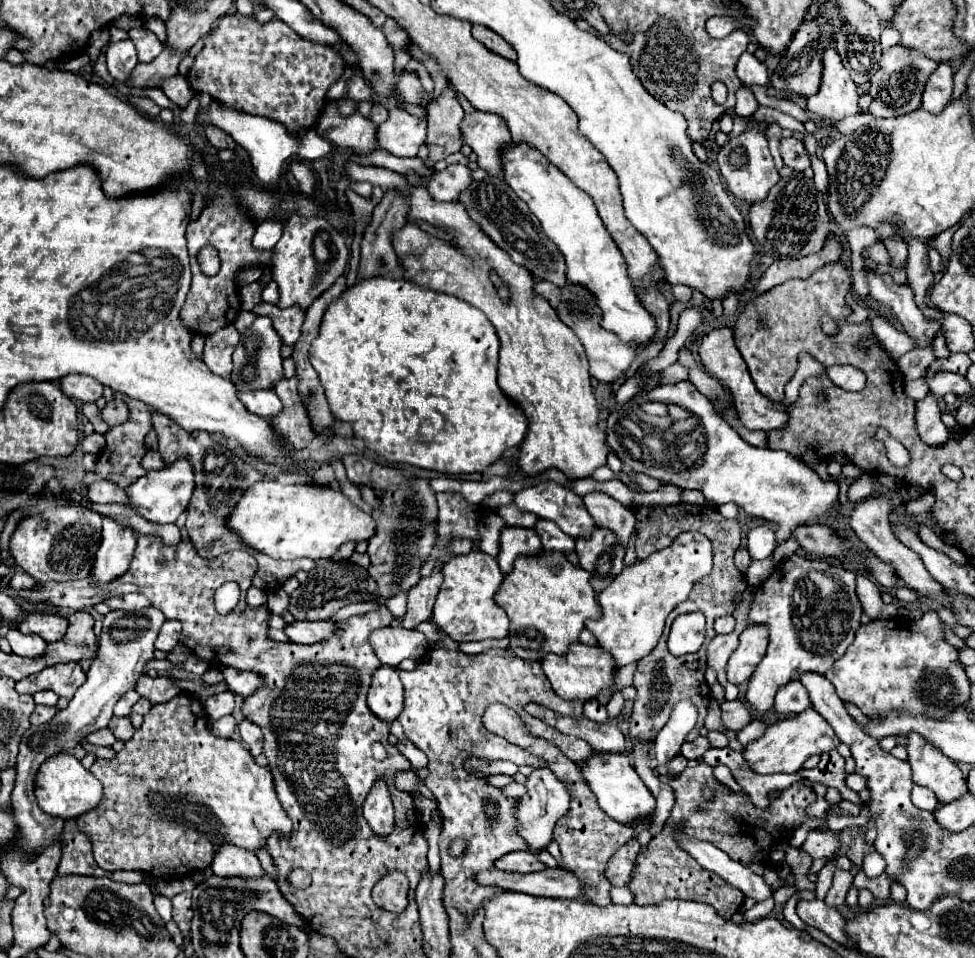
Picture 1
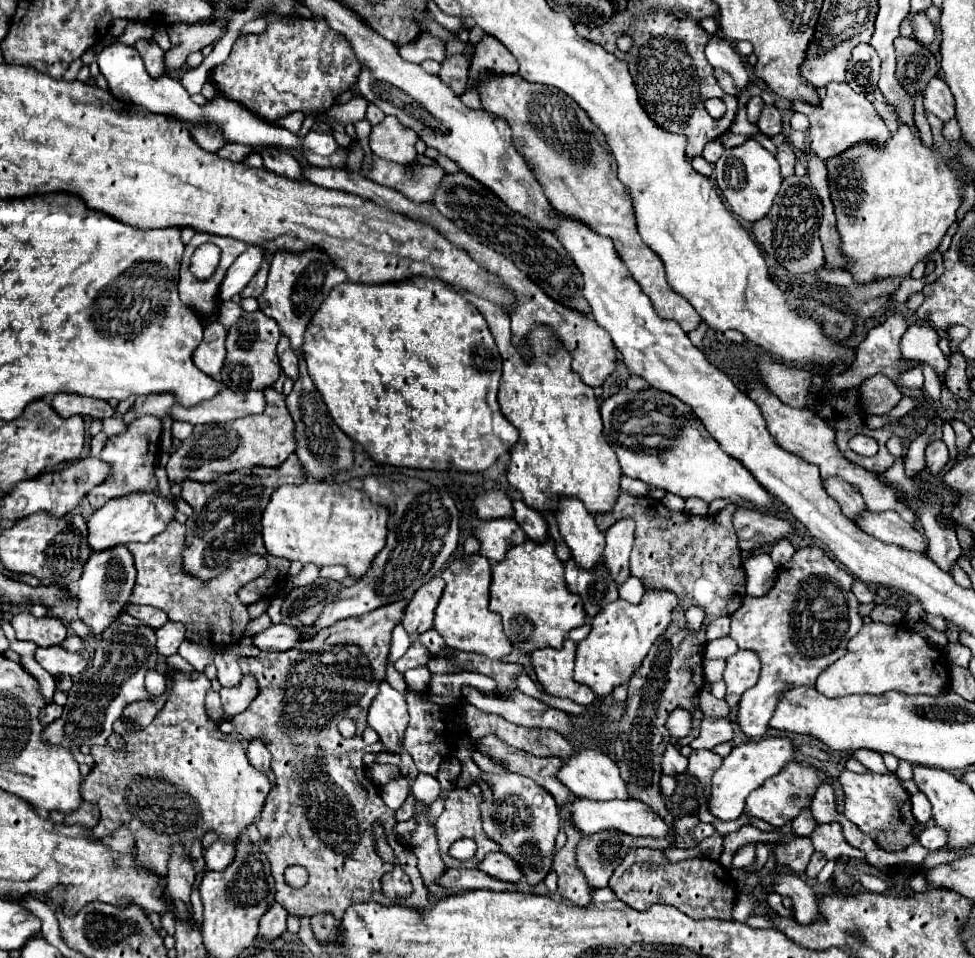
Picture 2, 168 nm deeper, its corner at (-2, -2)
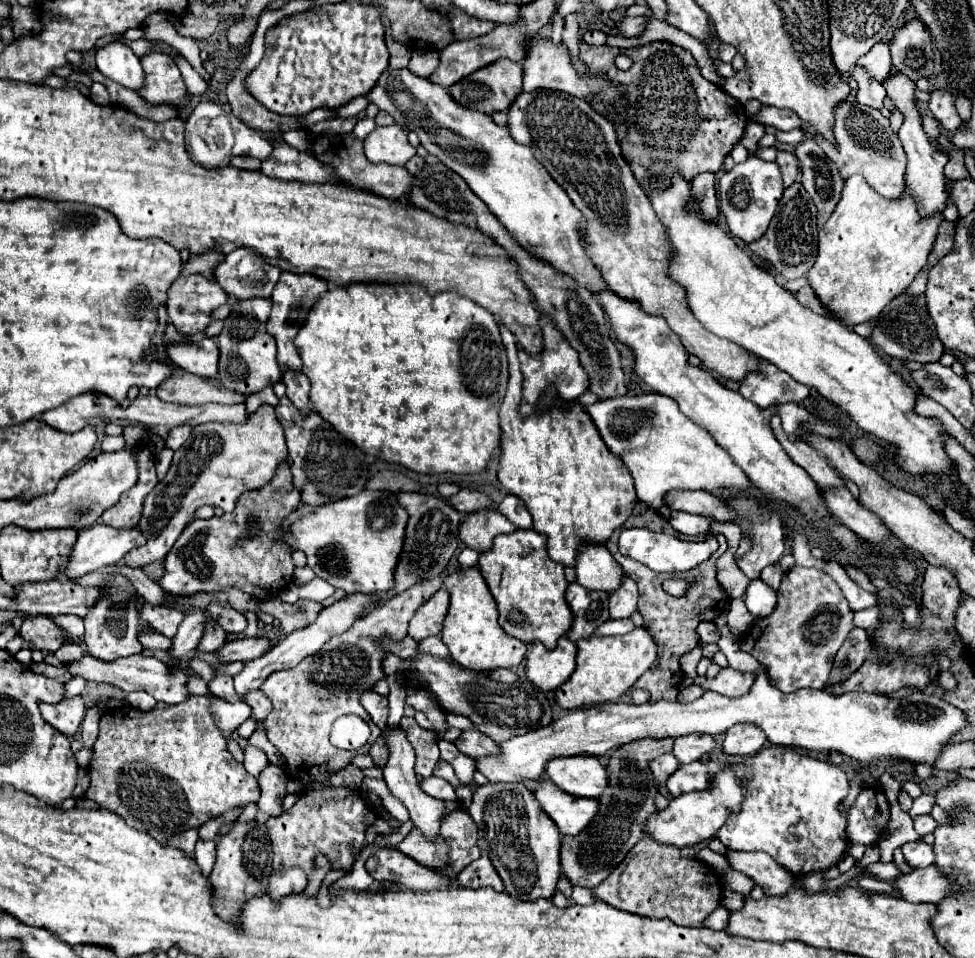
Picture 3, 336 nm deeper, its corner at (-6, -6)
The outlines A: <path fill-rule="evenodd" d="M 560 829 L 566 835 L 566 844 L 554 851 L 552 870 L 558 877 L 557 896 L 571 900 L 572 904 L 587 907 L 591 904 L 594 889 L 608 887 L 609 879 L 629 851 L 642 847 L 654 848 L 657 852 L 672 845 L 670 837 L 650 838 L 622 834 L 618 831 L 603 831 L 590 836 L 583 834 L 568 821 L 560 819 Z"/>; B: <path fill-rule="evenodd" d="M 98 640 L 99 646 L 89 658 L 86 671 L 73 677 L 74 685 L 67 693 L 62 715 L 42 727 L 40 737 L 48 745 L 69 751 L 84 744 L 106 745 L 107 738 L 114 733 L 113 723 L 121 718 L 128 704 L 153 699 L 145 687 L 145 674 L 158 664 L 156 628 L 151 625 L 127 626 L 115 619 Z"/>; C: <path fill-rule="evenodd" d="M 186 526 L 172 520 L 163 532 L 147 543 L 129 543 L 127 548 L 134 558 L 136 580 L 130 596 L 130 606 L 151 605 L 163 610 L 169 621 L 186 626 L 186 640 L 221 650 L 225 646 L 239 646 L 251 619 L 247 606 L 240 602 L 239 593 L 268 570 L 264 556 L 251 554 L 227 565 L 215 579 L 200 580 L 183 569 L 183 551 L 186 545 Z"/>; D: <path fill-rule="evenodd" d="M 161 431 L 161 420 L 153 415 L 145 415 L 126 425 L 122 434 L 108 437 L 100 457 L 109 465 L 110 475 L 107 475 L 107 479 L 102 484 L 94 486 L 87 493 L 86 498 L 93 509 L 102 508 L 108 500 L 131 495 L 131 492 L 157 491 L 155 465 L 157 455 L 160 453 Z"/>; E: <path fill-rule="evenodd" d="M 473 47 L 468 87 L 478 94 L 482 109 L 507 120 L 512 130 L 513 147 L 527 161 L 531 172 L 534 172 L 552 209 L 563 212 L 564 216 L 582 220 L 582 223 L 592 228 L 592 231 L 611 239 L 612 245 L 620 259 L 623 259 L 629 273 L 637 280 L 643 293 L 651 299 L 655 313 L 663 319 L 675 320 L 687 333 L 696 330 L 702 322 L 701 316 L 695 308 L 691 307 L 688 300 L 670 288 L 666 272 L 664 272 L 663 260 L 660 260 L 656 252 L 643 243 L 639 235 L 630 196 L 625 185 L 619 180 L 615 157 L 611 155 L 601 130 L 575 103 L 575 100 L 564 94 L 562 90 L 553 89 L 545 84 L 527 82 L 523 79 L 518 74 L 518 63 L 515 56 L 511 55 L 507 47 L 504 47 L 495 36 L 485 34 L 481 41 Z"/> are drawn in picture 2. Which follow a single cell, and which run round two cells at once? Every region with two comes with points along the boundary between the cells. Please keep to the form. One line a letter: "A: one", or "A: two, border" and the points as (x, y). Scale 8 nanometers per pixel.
A: two, border (584, 836), (575, 847), (575, 862), (586, 880), (594, 888)
B: one
C: one
D: one
E: two, border (517, 73), (500, 74), (491, 70), (480, 70), (472, 78), (471, 87)

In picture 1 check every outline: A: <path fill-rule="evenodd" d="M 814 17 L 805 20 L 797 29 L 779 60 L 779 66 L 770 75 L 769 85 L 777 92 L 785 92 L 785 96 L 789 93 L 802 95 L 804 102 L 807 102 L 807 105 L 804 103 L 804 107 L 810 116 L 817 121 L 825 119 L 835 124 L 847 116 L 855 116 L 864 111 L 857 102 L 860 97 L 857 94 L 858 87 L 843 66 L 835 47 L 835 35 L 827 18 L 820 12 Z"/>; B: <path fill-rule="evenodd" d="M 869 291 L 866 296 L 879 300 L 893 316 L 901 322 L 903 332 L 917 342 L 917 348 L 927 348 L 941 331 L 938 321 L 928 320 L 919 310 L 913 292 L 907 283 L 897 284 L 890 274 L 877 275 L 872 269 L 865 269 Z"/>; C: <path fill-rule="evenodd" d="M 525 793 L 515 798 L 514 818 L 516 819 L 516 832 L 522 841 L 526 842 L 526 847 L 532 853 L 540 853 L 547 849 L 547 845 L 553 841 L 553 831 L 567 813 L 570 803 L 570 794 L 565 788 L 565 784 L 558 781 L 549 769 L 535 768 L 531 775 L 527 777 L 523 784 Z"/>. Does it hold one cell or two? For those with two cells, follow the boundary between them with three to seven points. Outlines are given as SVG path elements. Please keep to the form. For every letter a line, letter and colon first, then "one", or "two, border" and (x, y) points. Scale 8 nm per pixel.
A: two, border (834, 46), (829, 47), (823, 53), (822, 74), (818, 89), (815, 93), (804, 99)
B: one
C: one

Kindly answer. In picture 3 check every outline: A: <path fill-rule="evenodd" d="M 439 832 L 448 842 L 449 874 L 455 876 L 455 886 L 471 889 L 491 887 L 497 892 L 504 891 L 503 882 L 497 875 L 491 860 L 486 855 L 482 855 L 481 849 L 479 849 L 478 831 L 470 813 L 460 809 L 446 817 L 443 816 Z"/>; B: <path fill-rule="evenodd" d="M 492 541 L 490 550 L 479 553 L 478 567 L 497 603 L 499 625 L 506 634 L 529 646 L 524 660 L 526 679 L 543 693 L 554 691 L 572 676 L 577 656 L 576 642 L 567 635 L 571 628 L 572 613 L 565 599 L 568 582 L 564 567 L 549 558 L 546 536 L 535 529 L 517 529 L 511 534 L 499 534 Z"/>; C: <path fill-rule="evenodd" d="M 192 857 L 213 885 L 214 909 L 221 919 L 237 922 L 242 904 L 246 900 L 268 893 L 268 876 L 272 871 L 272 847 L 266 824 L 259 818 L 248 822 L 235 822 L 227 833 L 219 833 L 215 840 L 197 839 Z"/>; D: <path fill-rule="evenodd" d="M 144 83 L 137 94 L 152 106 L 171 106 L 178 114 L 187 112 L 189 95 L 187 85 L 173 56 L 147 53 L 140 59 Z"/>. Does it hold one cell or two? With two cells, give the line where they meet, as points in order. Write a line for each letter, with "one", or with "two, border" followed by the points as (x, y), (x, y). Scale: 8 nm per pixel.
A: two, border (482, 855), (474, 859), (455, 876)
B: two, border (566, 634), (551, 649), (537, 640), (528, 645)
C: two, border (215, 840), (215, 856), (209, 876)
D: one

